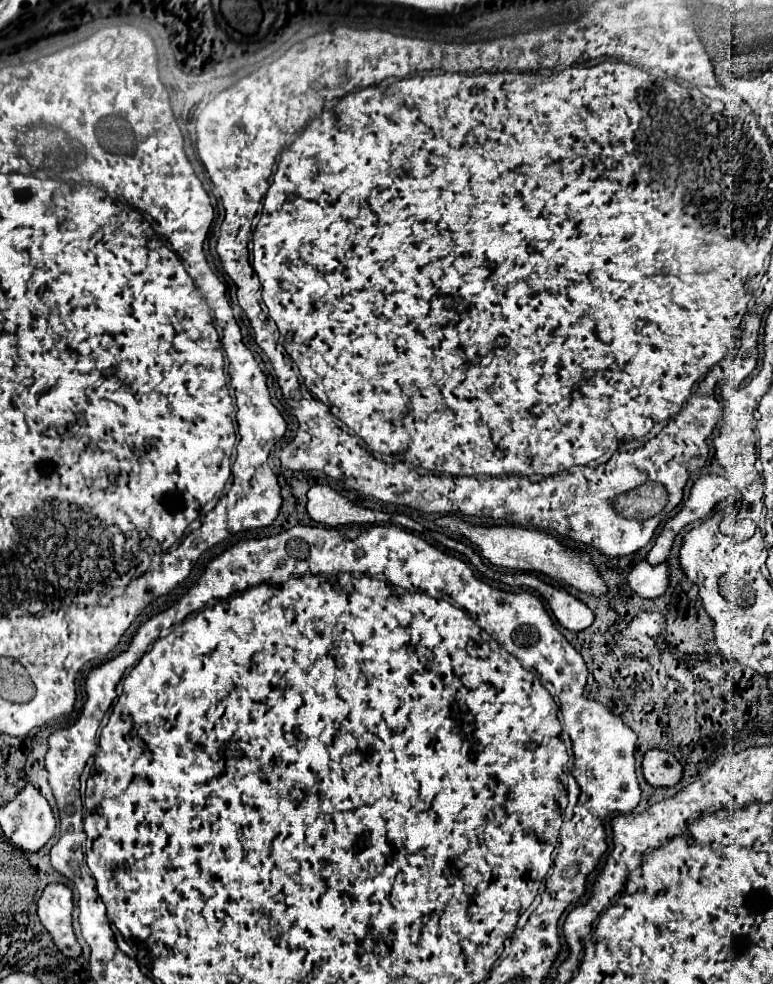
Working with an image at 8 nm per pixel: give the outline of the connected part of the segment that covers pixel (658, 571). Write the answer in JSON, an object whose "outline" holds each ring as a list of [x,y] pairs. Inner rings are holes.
{"outline":[[[640,561],[628,571],[626,583],[640,597],[646,597],[646,599],[658,597],[668,587],[668,573],[666,571],[668,571],[666,563],[652,567],[648,561]]]}

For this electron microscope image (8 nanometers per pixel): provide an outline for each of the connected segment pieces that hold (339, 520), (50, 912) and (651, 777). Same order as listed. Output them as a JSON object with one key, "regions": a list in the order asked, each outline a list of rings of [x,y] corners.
{"regions":[[[[314,485],[308,491],[308,515],[316,523],[324,523],[328,527],[348,525],[348,523],[380,523],[382,513],[359,507],[357,502],[348,501],[338,495],[328,485]]],[[[62,883],[46,885],[38,899],[38,917],[66,957],[78,957],[82,951],[72,929],[72,911],[74,895],[70,887]]],[[[650,749],[644,753],[642,773],[652,787],[672,787],[682,777],[682,765],[672,753],[662,749]]]]}

